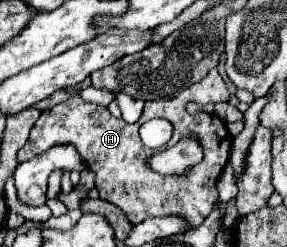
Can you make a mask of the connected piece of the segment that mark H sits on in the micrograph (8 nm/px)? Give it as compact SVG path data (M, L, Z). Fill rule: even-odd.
M216 68L210 70L210 74L202 78L202 82L196 82L194 86L186 88L176 98L146 102L144 112L136 124L126 124L122 118L114 118L108 112L108 108L88 104L80 100L78 96L72 96L66 102L52 106L50 112L40 114L40 118L36 120L28 136L26 146L22 146L22 150L18 152L18 162L28 162L30 158L44 154L52 146L70 144L78 148L78 154L82 156L82 160L96 174L95 187L99 192L99 197L116 204L120 210L124 210L124 214L130 218L132 224L140 224L144 218L150 218L150 216L178 214L186 218L188 228L194 228L204 222L204 218L212 212L212 208L218 202L216 180L228 162L228 152L230 152L228 138L232 136L228 134L224 122L218 116L206 114L206 112L188 114L186 104L188 102L216 102L218 100L216 96L230 96L226 82L222 80ZM150 118L168 118L174 124L172 140L164 148L170 148L174 146L174 142L180 142L182 138L188 138L188 136L198 138L198 142L206 146L202 162L198 162L198 166L194 166L194 170L190 170L186 178L162 178L162 174L154 174L154 170L146 166L146 158L150 158L150 154L160 152L160 150L146 148L138 136L140 124Z

